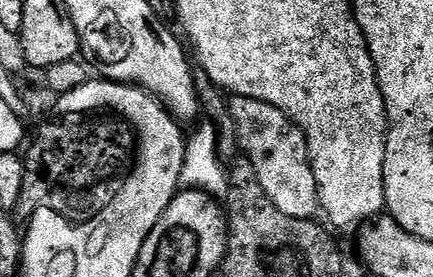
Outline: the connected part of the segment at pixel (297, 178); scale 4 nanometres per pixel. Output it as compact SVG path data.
M235 95L228 100L228 106L235 121L240 150L249 158L248 166L257 174L263 193L271 197L275 209L287 213L287 217L313 219L319 211L319 200L305 134L279 109L263 101Z

